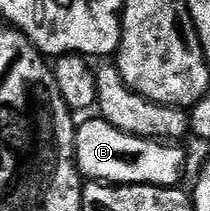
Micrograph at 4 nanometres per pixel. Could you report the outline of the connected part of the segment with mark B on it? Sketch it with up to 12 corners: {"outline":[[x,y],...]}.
{"outline":[[93,117],[76,167],[109,185],[175,187],[183,146]]}

